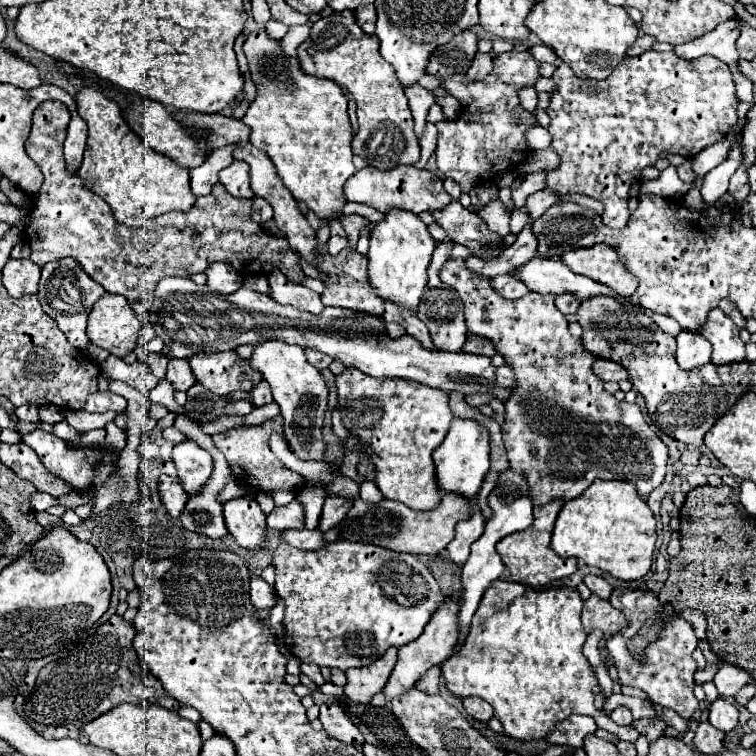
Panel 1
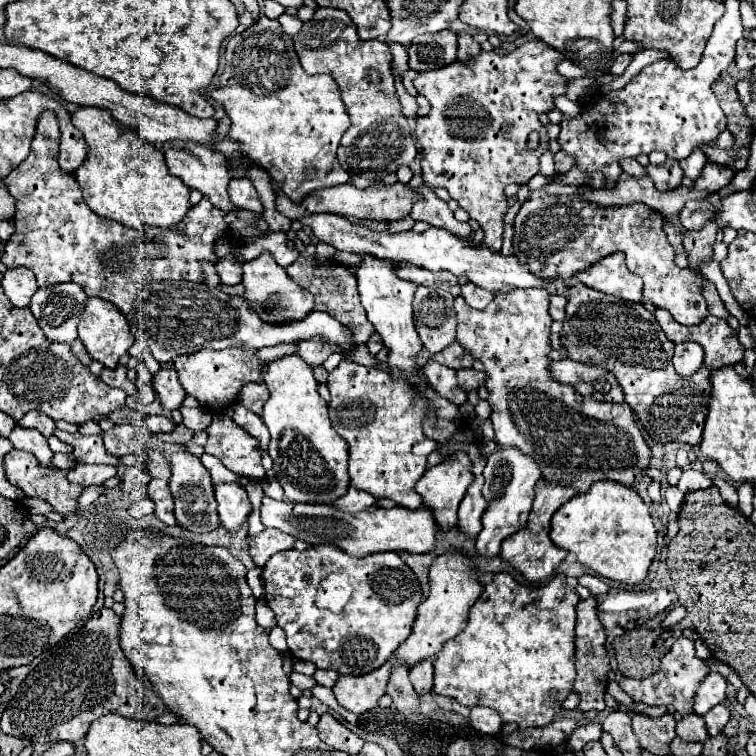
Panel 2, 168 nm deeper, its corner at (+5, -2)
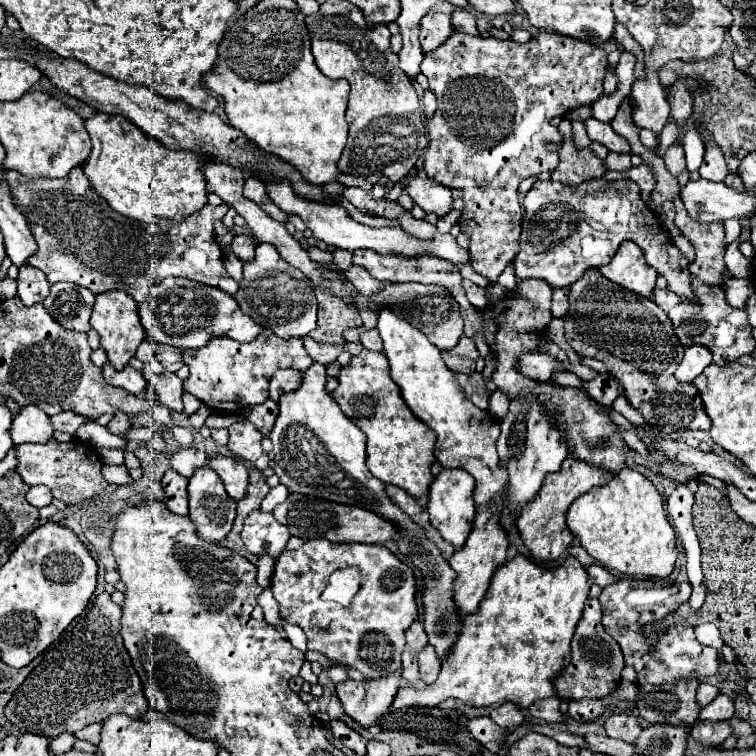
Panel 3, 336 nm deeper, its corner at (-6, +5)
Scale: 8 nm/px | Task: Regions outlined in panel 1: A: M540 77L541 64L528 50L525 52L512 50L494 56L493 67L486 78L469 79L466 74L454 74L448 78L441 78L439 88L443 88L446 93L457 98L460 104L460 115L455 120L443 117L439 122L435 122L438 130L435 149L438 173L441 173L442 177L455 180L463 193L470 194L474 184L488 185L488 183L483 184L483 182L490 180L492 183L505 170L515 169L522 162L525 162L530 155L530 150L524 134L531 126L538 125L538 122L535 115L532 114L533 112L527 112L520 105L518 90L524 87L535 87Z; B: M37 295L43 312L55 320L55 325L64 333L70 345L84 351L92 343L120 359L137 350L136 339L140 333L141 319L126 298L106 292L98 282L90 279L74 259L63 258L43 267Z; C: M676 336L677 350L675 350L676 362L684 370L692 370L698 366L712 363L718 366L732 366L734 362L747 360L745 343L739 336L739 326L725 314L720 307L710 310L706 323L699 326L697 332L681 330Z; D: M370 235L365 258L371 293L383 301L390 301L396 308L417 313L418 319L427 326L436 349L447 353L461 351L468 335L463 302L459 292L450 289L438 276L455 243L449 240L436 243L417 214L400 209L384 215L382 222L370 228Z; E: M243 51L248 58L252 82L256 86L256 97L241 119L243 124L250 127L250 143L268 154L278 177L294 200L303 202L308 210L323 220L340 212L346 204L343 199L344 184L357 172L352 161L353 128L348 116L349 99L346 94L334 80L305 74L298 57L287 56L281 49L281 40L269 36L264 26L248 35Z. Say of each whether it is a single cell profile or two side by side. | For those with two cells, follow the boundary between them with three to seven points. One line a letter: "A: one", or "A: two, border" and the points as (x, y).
A: one
B: two, border (106, 292), (93, 304), (86, 318), (85, 333), (90, 342)
C: two, border (697, 332), (711, 346), (711, 361)
D: two, border (436, 243), (427, 268), (427, 284), (418, 302), (417, 312)
E: one

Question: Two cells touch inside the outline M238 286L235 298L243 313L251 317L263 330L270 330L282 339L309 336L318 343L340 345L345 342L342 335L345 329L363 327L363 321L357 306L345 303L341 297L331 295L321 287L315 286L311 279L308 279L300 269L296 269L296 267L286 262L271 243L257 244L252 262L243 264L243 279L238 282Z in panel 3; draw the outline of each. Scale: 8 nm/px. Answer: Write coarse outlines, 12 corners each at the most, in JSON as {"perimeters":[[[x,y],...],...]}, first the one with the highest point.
{"perimeters":[[[271,243],[243,264],[241,310],[282,339],[317,327],[315,284]],[[315,286],[322,344],[345,342],[345,329],[363,327],[357,306]]]}

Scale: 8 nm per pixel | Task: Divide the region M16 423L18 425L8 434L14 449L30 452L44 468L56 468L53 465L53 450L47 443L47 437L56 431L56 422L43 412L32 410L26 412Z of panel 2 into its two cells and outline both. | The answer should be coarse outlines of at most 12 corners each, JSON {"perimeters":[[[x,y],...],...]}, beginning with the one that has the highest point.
{"perimeters":[[[26,412],[18,426],[35,429],[45,437],[56,431],[56,422],[43,412]],[[17,425],[8,434],[14,449],[30,452],[44,468],[53,450],[41,432]]]}

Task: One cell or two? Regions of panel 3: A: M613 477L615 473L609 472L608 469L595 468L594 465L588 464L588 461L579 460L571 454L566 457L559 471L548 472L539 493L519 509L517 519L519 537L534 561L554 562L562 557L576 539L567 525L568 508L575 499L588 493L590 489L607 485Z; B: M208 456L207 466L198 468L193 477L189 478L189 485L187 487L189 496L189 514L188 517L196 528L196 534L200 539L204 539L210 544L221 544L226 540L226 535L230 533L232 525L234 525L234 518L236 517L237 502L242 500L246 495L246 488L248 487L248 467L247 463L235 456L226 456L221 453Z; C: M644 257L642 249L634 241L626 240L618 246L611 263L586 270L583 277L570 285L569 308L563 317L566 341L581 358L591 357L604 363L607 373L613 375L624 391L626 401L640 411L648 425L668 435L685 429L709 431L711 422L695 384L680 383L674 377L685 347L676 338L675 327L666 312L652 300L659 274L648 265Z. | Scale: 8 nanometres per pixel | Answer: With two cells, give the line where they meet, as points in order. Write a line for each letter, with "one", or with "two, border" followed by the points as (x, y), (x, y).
A: one
B: two, border (207, 466), (219, 476), (225, 491), (236, 502)
C: two, border (598, 268), (604, 276), (614, 283), (628, 288), (638, 295), (651, 298)

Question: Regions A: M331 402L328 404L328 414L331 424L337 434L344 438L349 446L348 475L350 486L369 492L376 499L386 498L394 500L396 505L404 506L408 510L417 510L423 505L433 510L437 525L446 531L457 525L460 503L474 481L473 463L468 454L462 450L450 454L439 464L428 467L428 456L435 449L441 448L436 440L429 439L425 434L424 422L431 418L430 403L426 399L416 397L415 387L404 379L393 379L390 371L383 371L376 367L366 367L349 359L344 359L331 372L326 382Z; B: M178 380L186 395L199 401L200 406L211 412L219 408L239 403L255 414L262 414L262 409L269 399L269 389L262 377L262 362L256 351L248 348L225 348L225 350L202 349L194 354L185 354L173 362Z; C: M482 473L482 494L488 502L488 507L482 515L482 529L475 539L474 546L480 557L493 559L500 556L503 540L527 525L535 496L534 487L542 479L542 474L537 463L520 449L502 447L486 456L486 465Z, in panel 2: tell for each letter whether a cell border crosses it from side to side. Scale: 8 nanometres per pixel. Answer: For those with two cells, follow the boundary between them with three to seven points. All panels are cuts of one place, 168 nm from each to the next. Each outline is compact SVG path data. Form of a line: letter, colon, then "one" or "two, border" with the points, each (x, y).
A: two, border (427, 466), (414, 486), (423, 504)
B: two, border (262, 381), (246, 383), (240, 389), (236, 402)
C: one

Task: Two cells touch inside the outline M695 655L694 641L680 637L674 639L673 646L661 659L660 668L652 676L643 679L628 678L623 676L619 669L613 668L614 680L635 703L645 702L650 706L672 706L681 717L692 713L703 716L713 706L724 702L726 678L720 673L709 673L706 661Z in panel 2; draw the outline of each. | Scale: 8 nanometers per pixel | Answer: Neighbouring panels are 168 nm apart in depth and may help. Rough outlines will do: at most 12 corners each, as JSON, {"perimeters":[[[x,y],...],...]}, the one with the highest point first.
{"perimeters":[[[674,639],[660,668],[643,679],[614,680],[635,703],[694,713],[709,673],[694,641]],[[708,673],[694,694],[698,716],[723,703],[726,678]]]}

